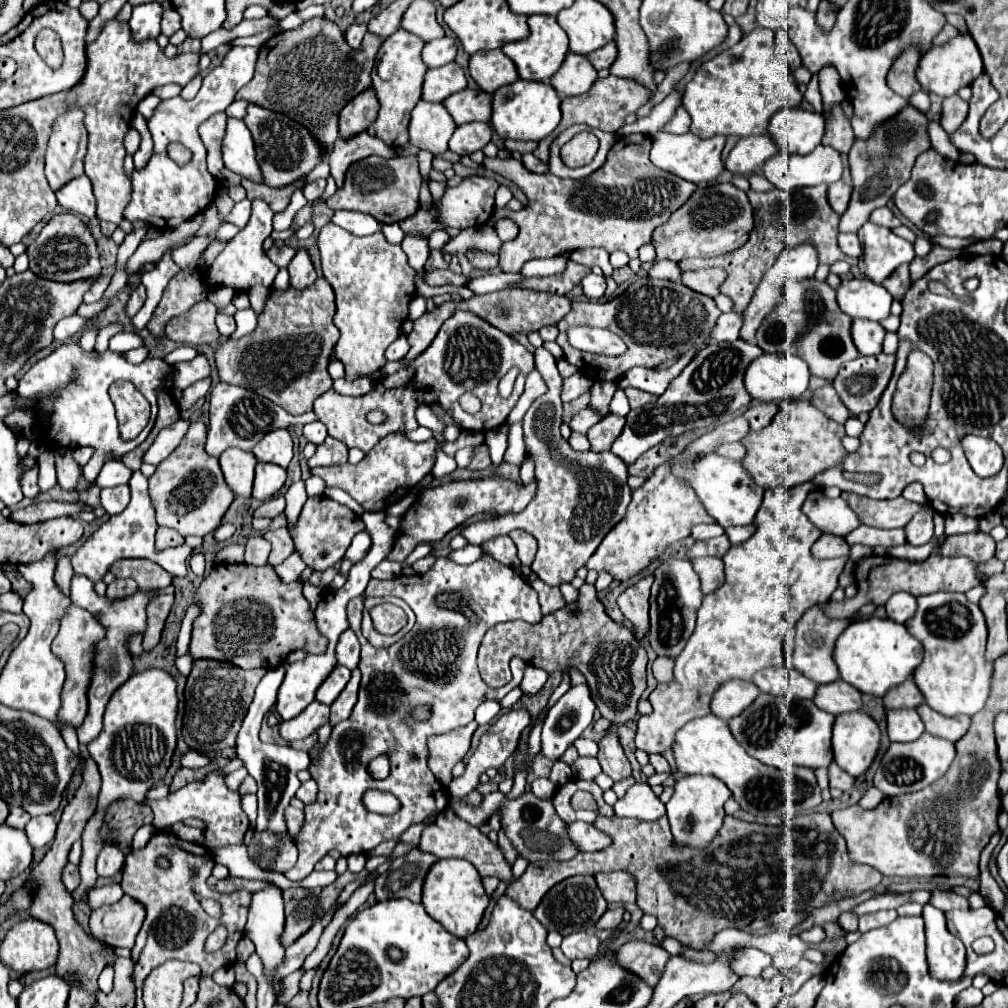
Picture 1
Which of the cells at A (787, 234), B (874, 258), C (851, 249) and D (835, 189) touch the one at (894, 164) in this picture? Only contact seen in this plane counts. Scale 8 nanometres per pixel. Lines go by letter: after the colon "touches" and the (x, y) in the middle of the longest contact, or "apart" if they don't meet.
A: touches (838, 223)
B: touches (861, 226)
C: touches (848, 232)
D: touches (849, 201)

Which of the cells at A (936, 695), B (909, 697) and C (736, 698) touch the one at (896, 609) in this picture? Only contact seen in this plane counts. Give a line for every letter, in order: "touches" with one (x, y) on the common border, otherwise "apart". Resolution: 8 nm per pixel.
A: touches (915, 610)
B: apart
C: apart

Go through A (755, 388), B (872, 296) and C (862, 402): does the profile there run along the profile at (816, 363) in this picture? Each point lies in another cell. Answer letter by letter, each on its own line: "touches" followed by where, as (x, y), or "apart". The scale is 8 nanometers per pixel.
A: touches (792, 356)
B: touches (840, 307)
C: touches (844, 363)

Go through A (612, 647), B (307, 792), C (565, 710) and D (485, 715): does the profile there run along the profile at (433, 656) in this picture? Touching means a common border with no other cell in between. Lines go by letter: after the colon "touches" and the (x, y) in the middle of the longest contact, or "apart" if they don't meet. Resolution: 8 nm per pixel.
A: touches (485, 633)
B: touches (317, 791)
C: apart
D: touches (481, 703)

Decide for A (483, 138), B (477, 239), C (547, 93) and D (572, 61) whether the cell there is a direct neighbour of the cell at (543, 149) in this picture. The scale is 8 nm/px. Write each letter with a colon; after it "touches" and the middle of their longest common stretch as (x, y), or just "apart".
A: apart
B: apart
C: touches (557, 124)
D: touches (582, 93)

